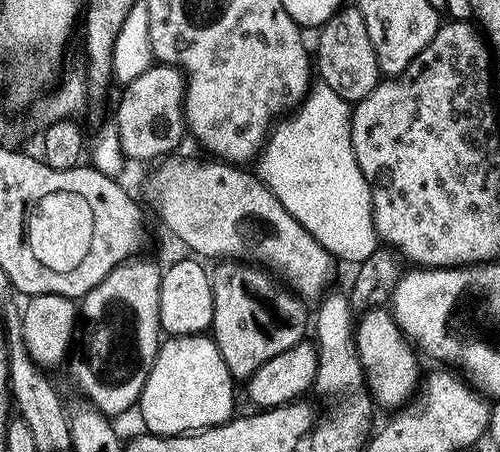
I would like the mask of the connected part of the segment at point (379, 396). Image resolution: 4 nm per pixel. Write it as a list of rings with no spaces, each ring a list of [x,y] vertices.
[[[378,306],[362,315],[355,324],[355,341],[369,395],[380,407],[382,404],[385,408],[393,408],[391,410],[408,405],[419,388],[419,356],[413,345],[401,333],[401,327],[394,322],[392,311],[388,307]]]

